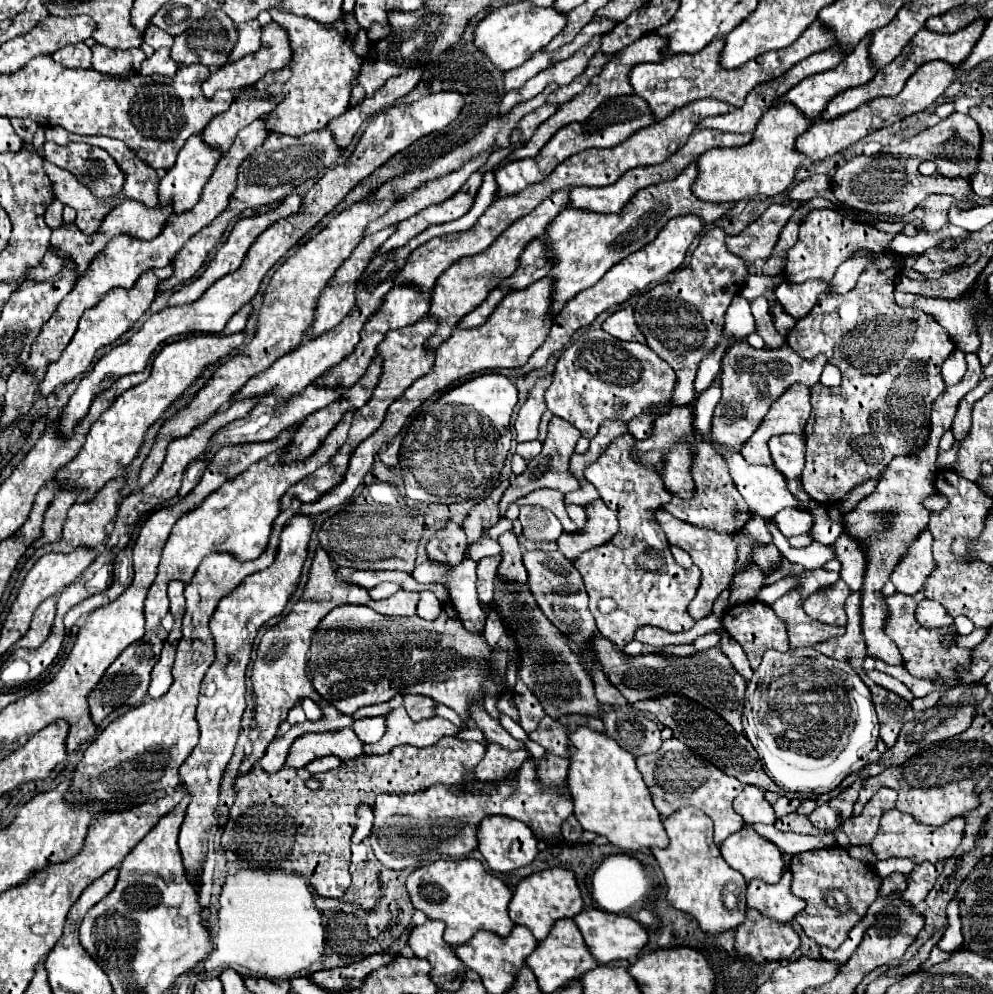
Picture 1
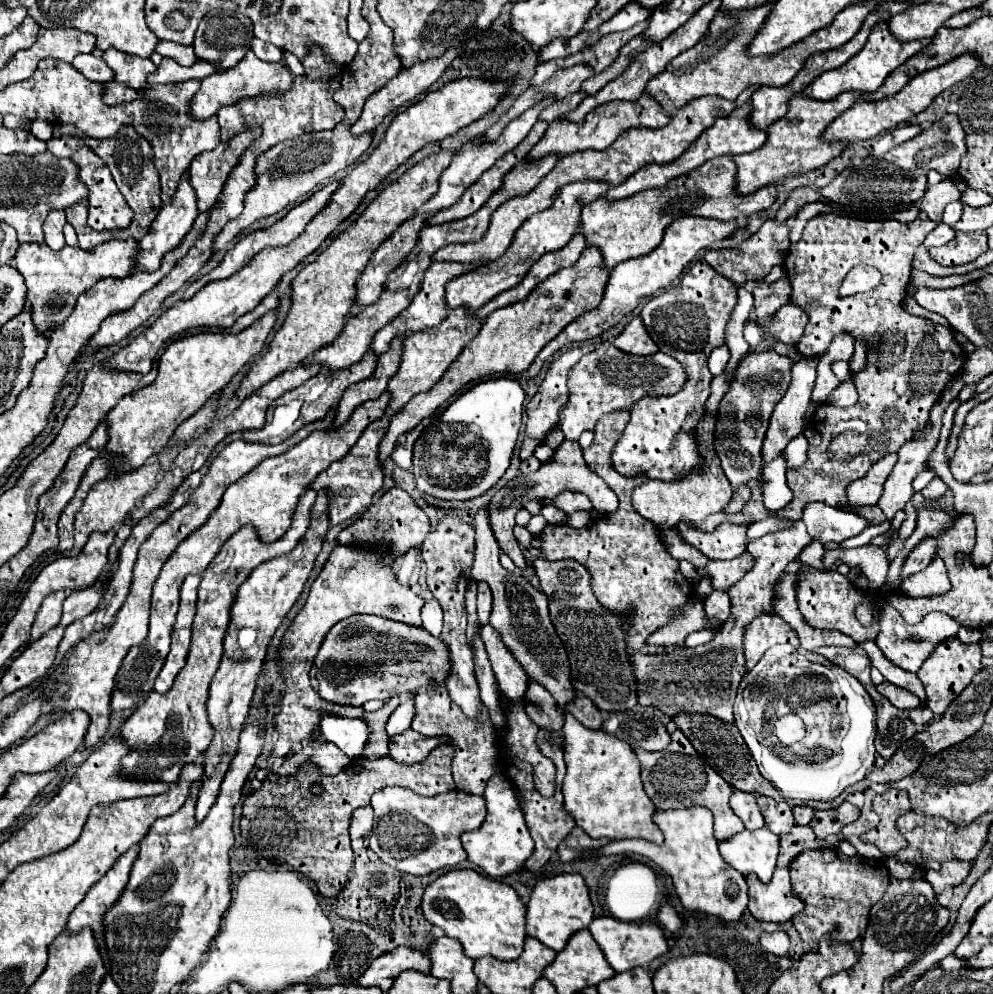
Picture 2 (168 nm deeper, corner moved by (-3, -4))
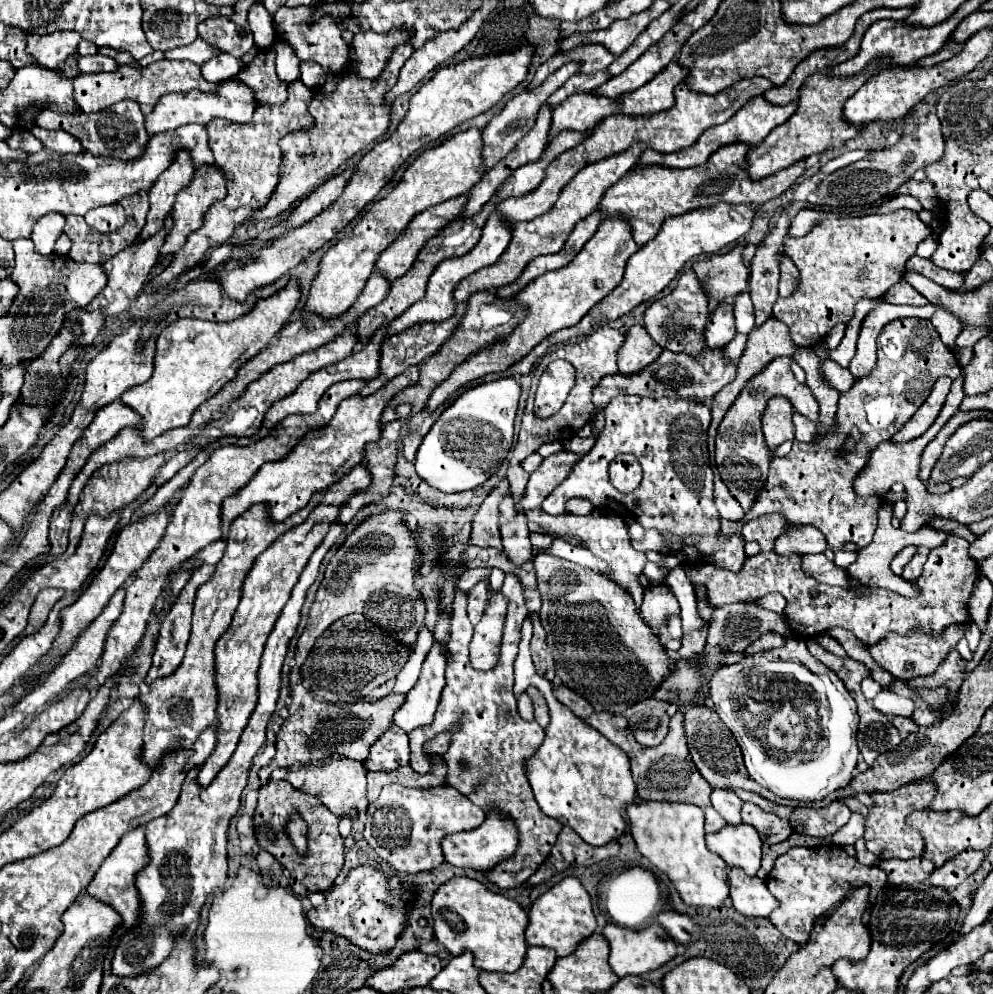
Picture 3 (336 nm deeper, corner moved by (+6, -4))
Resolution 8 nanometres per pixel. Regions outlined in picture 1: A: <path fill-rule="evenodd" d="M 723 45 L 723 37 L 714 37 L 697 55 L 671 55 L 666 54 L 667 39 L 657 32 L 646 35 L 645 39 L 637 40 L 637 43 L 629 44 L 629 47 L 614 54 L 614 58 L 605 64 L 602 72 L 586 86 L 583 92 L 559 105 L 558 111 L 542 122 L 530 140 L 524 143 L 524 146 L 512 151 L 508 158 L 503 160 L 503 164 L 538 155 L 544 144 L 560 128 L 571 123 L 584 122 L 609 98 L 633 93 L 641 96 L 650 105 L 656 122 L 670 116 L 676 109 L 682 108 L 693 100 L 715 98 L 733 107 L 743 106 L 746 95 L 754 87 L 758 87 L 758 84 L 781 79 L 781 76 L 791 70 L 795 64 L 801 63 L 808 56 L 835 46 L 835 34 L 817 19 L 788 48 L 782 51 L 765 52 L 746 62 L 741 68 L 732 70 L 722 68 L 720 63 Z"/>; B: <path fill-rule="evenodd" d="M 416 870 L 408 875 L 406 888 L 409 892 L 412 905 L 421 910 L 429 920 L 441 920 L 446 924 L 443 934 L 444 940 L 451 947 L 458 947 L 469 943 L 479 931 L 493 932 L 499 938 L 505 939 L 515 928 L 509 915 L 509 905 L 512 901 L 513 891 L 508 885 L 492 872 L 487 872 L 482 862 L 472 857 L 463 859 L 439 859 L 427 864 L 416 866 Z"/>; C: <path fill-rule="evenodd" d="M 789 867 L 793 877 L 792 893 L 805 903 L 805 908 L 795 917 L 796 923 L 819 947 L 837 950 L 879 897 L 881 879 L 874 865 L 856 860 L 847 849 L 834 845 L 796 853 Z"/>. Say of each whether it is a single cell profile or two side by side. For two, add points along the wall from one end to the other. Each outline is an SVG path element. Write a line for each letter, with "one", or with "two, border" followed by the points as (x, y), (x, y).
A: two, border (666, 54), (663, 59), (657, 62), (638, 63), (629, 72), (629, 83), (633, 92)
B: one
C: one

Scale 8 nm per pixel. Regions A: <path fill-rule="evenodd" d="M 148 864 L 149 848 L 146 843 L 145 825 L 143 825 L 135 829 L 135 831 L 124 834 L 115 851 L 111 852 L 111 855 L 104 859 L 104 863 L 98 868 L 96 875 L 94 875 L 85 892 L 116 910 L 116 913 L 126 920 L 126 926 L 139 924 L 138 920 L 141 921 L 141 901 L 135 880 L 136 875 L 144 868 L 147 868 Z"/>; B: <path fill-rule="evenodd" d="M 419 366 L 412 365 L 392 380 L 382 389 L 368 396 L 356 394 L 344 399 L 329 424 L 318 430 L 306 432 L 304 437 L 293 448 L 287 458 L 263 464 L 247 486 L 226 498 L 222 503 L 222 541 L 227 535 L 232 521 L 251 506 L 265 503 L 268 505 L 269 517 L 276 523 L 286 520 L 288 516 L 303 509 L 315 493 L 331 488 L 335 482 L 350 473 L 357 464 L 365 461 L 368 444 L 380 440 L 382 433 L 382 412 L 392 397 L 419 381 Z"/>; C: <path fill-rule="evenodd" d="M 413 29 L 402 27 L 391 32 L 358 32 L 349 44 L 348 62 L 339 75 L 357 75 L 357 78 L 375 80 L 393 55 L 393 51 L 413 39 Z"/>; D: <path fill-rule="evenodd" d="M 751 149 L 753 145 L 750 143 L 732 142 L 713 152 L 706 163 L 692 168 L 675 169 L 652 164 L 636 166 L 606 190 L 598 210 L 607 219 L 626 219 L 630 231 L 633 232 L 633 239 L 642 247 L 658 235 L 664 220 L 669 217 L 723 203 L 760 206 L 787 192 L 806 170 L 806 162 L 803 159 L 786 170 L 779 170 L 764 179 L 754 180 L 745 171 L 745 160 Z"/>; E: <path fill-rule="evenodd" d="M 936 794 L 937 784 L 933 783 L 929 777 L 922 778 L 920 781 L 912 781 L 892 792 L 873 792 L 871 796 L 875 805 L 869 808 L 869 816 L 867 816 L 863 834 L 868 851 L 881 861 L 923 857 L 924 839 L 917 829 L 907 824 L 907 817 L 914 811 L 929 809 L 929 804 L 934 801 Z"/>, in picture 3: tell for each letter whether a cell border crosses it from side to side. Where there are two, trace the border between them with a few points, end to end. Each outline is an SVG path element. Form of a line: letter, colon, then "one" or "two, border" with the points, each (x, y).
A: one
B: one
C: one
D: one
E: one

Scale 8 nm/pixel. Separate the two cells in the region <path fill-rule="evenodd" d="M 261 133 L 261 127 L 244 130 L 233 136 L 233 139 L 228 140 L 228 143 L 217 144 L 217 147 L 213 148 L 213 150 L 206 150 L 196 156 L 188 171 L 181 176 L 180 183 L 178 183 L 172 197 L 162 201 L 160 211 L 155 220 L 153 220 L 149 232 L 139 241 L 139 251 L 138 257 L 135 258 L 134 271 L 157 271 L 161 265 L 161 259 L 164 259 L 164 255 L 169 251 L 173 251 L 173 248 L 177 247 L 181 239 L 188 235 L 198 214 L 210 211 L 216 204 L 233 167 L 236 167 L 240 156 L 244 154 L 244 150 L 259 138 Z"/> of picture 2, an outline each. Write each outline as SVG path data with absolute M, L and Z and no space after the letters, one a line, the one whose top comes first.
M261 127L244 130L228 143L220 143L213 150L201 152L192 161L187 172L196 192L198 212L210 211L216 204L233 167L261 133Z
M186 172L181 176L180 183L178 183L172 197L162 201L160 211L153 220L149 232L139 241L139 251L138 257L135 258L134 271L157 271L161 265L161 259L164 259L164 255L169 251L173 251L173 248L177 247L181 239L188 235L198 214L200 212L198 212L196 192L194 192L190 183L189 174Z

